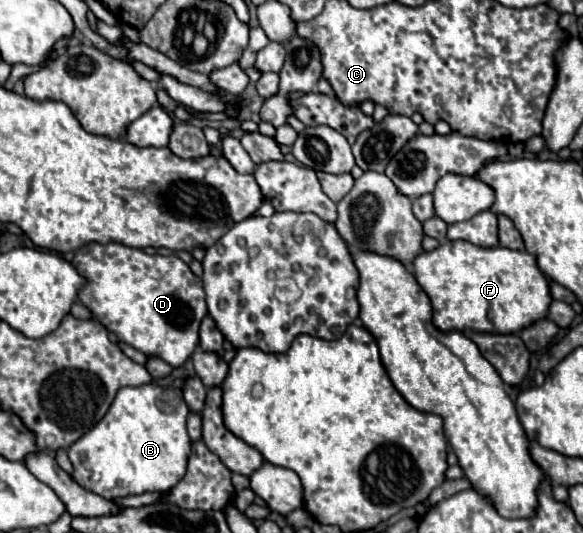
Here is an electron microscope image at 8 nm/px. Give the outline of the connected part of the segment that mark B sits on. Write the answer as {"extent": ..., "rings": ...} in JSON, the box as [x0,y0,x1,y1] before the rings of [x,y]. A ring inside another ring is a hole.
{"extent":[68,383,190,499],"rings":[[[146,383],[138,387],[124,387],[116,393],[104,419],[82,435],[68,449],[68,457],[74,465],[74,481],[84,489],[94,491],[106,499],[118,499],[128,495],[142,495],[146,491],[168,491],[174,487],[180,477],[186,473],[188,455],[190,455],[190,437],[186,431],[188,405],[184,403],[182,393],[169,387],[164,389],[158,383]],[[162,393],[172,394],[172,405],[162,405]]]}

